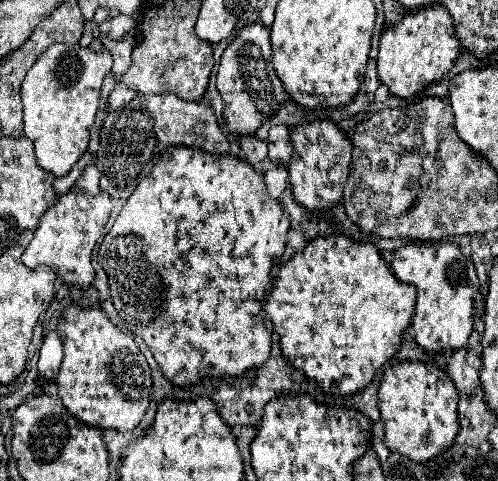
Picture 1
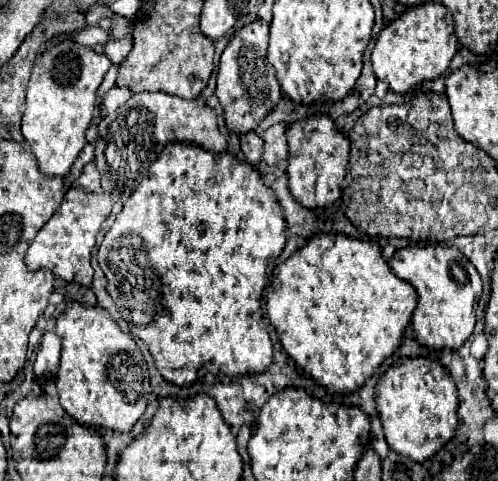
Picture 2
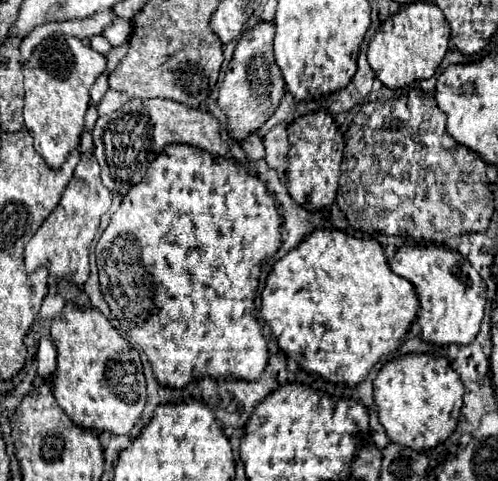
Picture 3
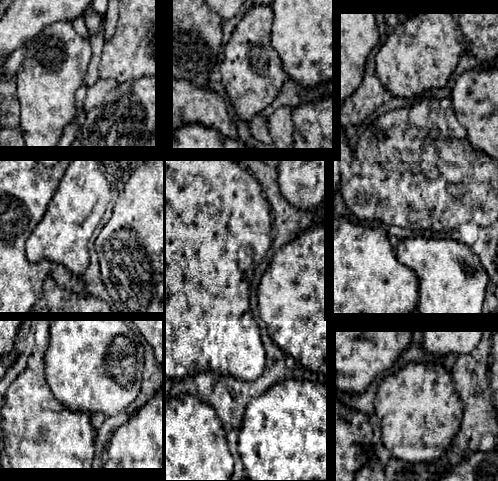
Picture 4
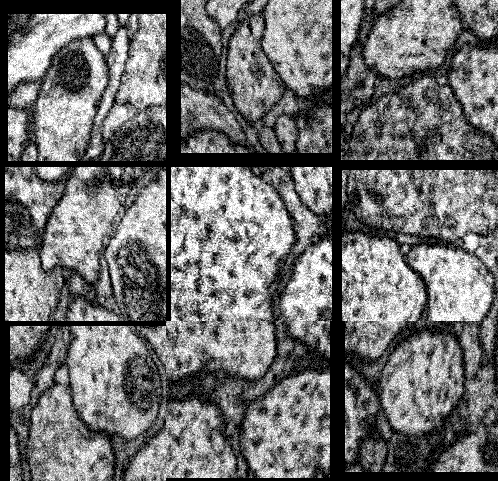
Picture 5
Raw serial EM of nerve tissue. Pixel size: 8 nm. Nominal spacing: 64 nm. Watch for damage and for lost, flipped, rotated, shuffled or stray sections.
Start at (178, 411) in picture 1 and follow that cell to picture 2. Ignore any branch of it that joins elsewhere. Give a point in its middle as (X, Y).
(186, 468)

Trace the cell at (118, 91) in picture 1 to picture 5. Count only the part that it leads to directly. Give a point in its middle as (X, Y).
(121, 113)

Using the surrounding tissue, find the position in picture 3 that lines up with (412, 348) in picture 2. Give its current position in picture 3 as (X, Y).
(415, 347)

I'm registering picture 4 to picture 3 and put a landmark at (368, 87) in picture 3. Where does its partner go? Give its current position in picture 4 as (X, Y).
(379, 101)

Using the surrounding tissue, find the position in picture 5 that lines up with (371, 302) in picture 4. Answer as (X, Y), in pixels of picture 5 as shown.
(386, 310)

